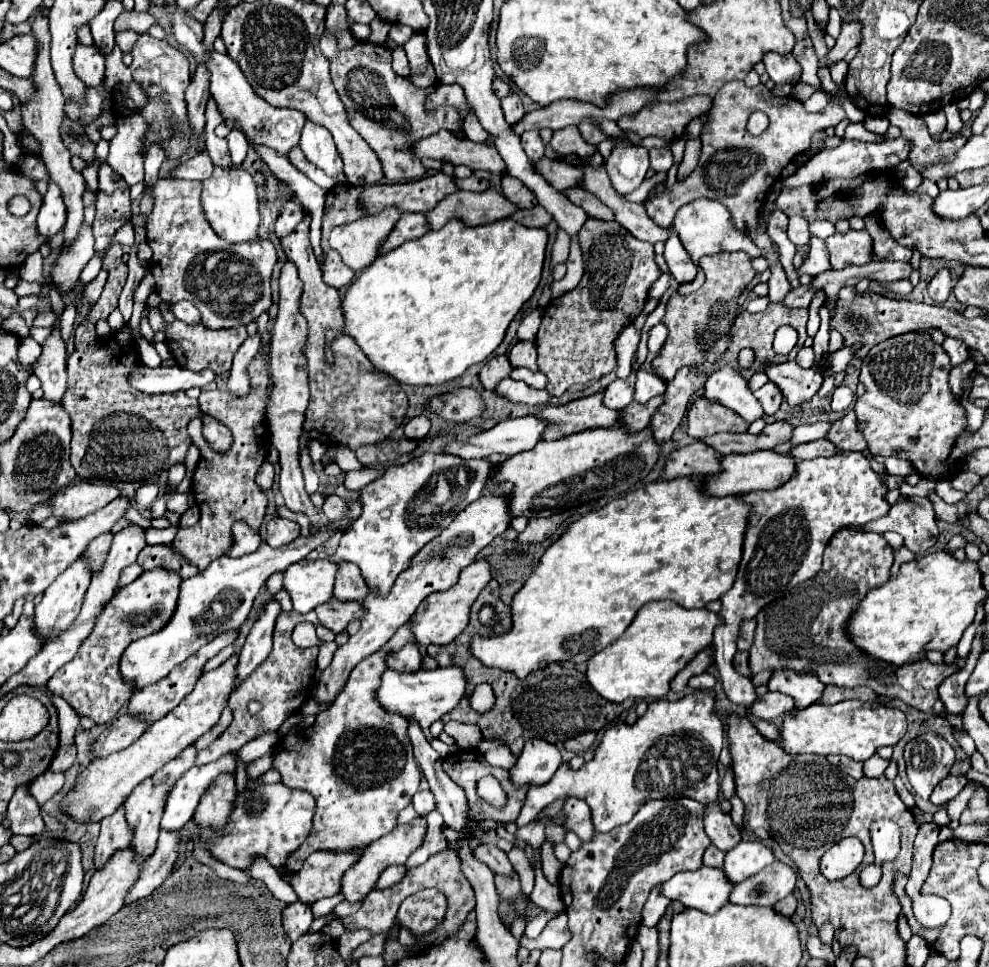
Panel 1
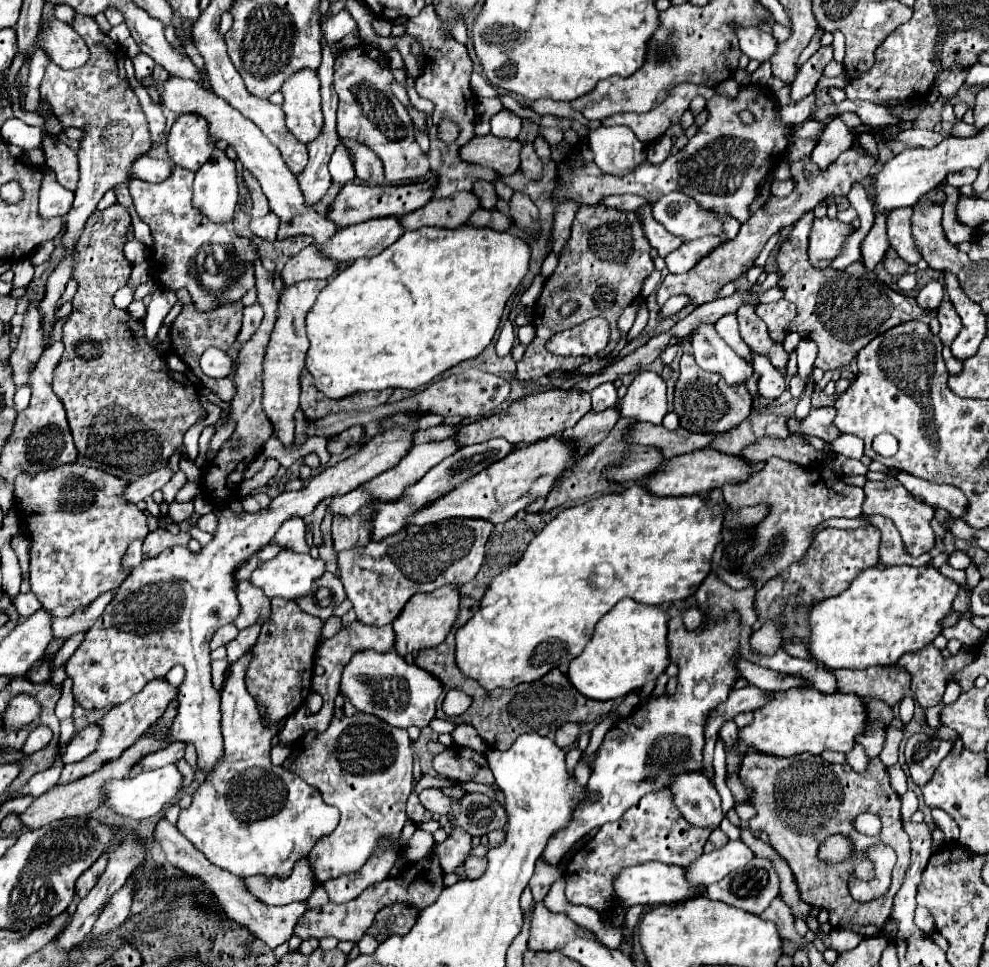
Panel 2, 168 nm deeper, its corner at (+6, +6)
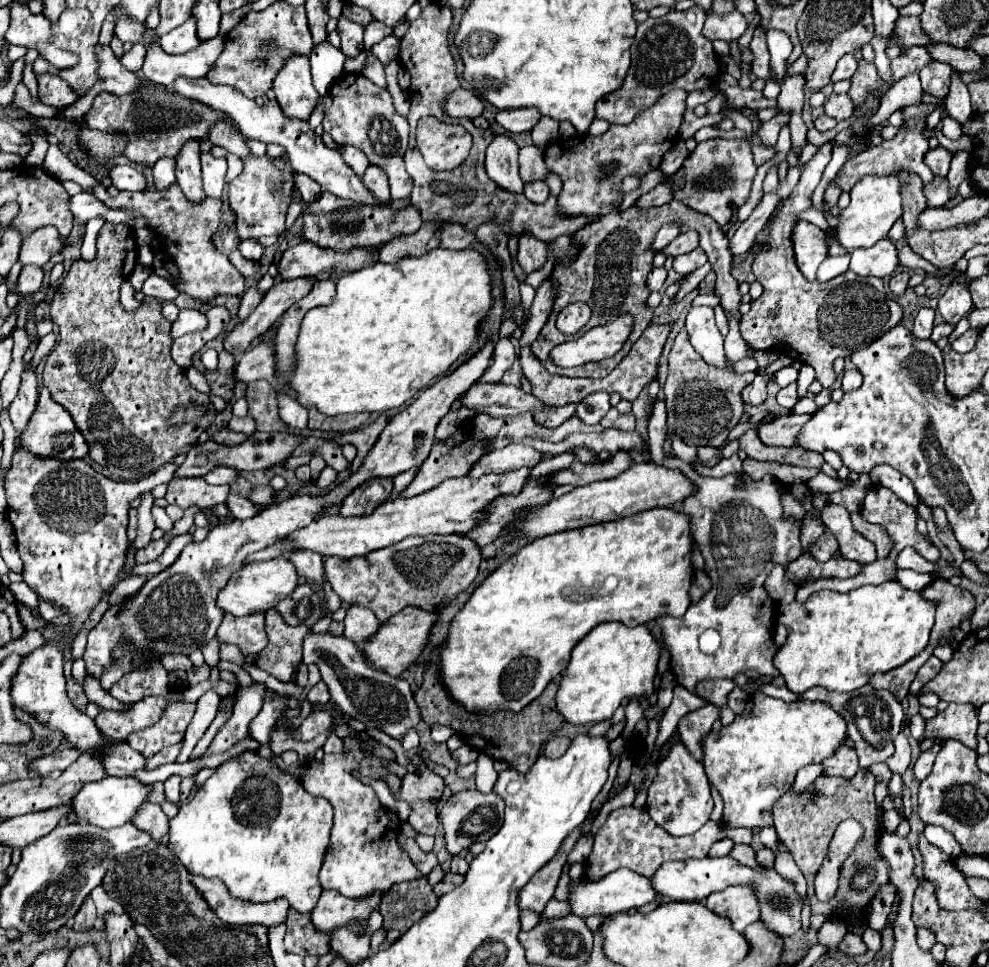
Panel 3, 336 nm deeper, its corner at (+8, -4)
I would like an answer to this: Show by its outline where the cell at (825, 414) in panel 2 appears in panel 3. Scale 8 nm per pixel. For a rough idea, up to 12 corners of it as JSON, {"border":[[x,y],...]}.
{"border":[[782,412],[758,426],[768,446],[792,446],[808,414]]}

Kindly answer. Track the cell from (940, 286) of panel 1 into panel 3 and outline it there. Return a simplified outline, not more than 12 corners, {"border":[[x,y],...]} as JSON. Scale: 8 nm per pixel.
{"border":[[922,308],[914,320],[912,336],[928,340],[934,328],[934,310]]}

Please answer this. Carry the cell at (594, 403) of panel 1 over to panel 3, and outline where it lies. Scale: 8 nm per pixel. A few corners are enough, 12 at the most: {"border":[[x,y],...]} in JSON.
{"border":[[442,442],[400,496],[418,496],[448,478],[466,476],[484,454],[480,444],[448,450]]}

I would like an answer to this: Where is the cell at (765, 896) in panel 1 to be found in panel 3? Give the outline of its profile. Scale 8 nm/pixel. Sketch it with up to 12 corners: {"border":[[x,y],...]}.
{"border":[[730,886],[706,898],[736,932],[758,920],[750,886]]}

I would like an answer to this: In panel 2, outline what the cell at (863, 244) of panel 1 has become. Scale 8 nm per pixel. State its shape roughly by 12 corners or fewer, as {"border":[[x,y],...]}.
{"border":[[814,220],[810,262],[818,268],[842,252],[854,232],[840,220]]}

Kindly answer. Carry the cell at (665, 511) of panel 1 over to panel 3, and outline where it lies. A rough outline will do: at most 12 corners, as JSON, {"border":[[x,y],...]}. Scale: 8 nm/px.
{"border":[[688,516],[544,536],[450,622],[442,686],[520,712],[600,622],[690,602]]}

